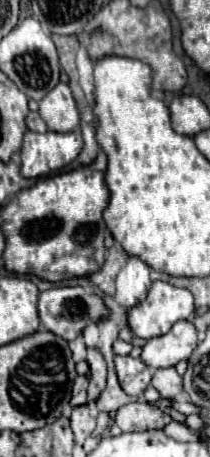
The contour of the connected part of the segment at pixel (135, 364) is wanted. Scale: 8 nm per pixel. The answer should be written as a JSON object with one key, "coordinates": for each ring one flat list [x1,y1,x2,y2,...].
{"coordinates":[[115,356,115,370,121,388,129,396,141,396,153,376,153,370,143,360,131,356]]}

